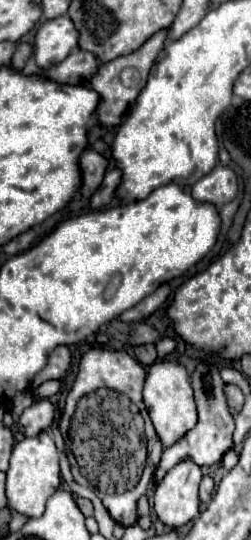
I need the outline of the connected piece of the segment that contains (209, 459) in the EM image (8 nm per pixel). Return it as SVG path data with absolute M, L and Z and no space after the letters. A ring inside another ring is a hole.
M197 363L193 375L191 375L191 387L195 391L195 401L197 401L197 413L199 413L199 421L197 425L187 431L177 443L173 443L171 447L167 447L163 451L161 463L157 467L157 481L179 461L183 459L191 459L197 465L215 465L221 461L221 457L225 455L225 451L233 445L231 435L235 429L233 423L233 415L229 413L229 405L227 405L227 395L225 395L225 381L219 375L217 365L207 365L207 363Z

